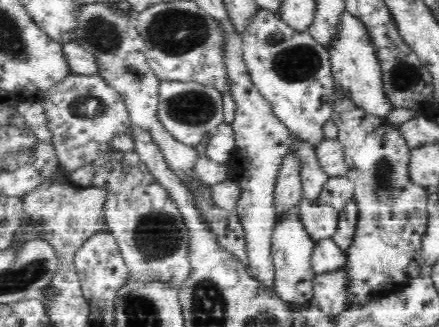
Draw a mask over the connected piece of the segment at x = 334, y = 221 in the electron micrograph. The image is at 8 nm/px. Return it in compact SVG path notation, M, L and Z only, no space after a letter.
M299 202L302 223L314 241L333 239L338 232L339 212L321 202Z

